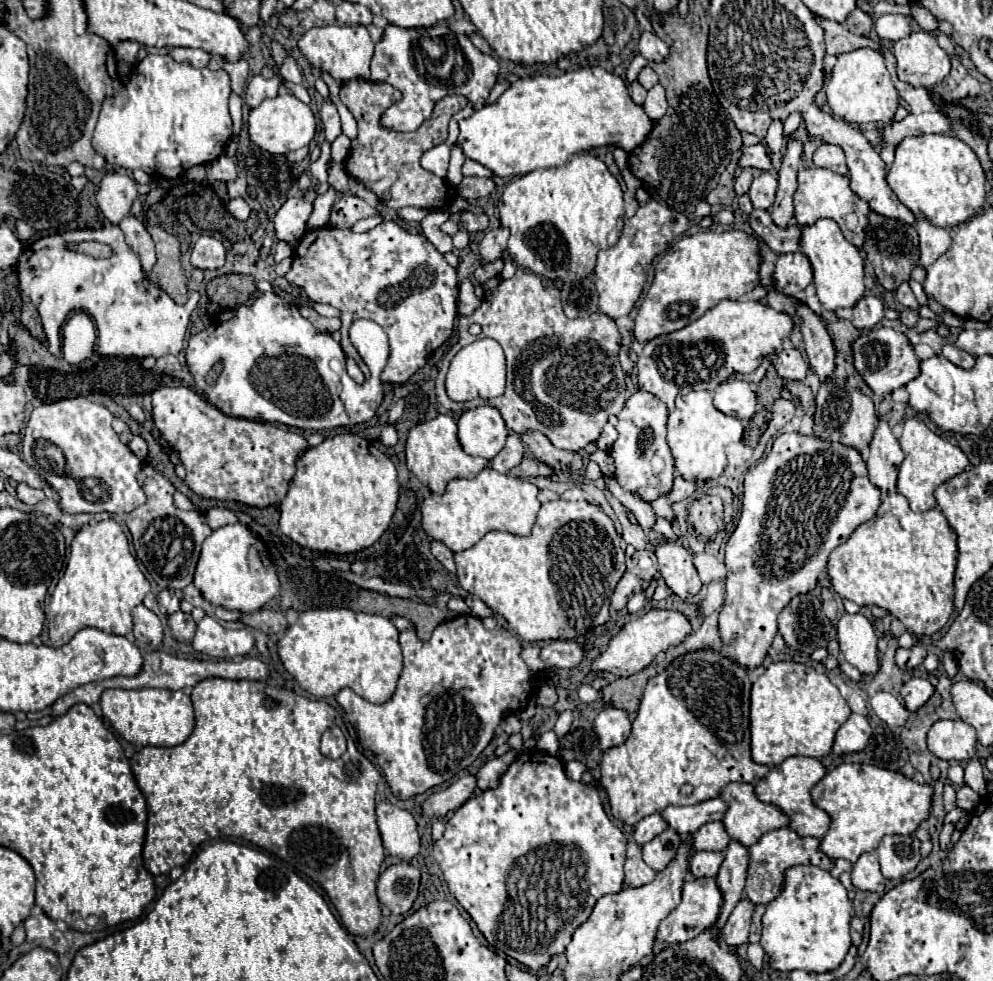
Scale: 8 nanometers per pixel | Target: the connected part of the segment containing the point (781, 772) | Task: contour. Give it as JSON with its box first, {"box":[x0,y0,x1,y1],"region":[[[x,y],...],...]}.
{"box":[754,756,830,838],"region":[[[792,756],[792,758],[786,758],[784,762],[780,762],[780,764],[772,766],[770,772],[754,786],[754,792],[762,802],[778,806],[782,810],[782,814],[786,814],[790,818],[788,828],[794,830],[798,836],[802,836],[802,838],[806,838],[806,836],[822,838],[828,830],[830,818],[828,818],[826,812],[822,812],[820,808],[816,808],[812,804],[810,788],[818,780],[822,780],[824,774],[826,774],[826,768],[820,764],[820,760],[806,758],[806,756]]]}

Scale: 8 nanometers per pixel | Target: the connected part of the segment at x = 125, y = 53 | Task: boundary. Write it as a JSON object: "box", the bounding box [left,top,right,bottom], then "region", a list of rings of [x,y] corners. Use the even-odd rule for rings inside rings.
{"box":[114,40,140,66],"region":[[[124,40],[124,42],[120,42],[120,44],[114,48],[118,60],[128,62],[130,66],[136,64],[136,54],[138,54],[138,50],[140,50],[140,44],[138,44],[138,42],[132,42],[132,40]]]}

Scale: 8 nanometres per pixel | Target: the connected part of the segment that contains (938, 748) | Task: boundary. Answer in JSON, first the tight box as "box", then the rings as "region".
{"box":[928,720,976,762],"region":[[[940,720],[928,732],[928,750],[948,762],[972,760],[976,756],[976,732],[962,720]]]}

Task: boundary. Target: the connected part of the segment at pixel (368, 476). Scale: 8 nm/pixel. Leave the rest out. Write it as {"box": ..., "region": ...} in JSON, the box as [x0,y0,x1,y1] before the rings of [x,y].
{"box":[278,434,398,554],"region":[[[338,434],[326,438],[320,446],[308,448],[296,460],[296,474],[290,482],[288,494],[280,502],[280,526],[278,532],[290,536],[302,548],[318,552],[348,554],[372,546],[388,528],[398,502],[398,480],[392,460],[382,454],[374,444],[352,434]]]}

